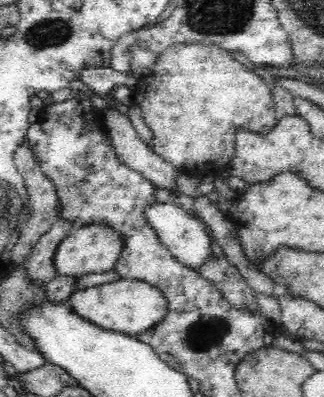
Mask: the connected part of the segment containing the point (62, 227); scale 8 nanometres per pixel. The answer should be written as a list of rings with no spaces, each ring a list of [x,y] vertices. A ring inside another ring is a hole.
[[[60,217],[41,235],[37,245],[31,249],[23,263],[23,267],[27,268],[32,278],[38,282],[48,283],[55,277],[56,251],[74,228],[76,228],[74,220]]]

